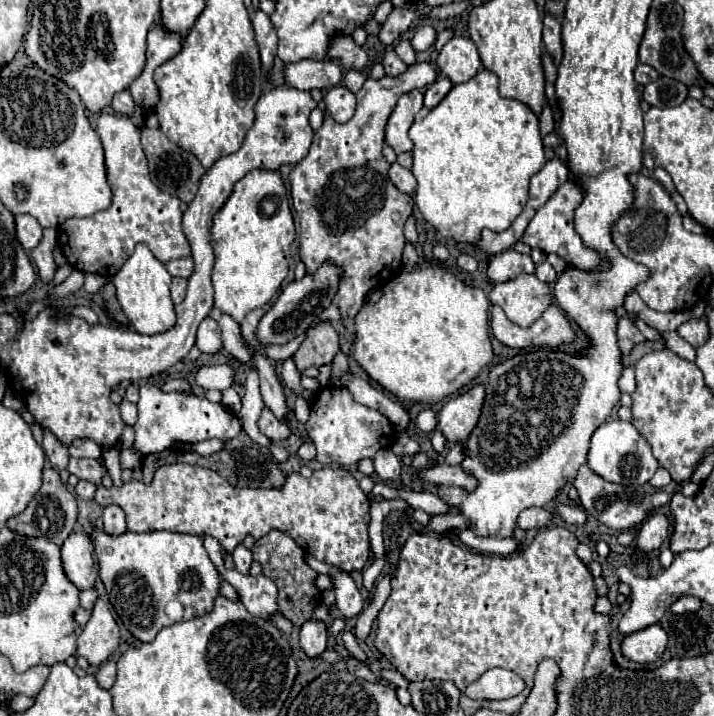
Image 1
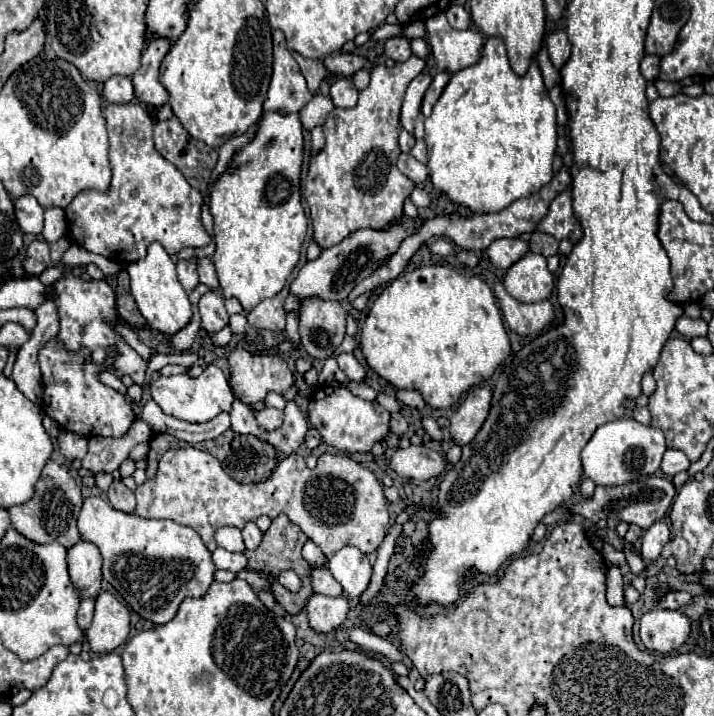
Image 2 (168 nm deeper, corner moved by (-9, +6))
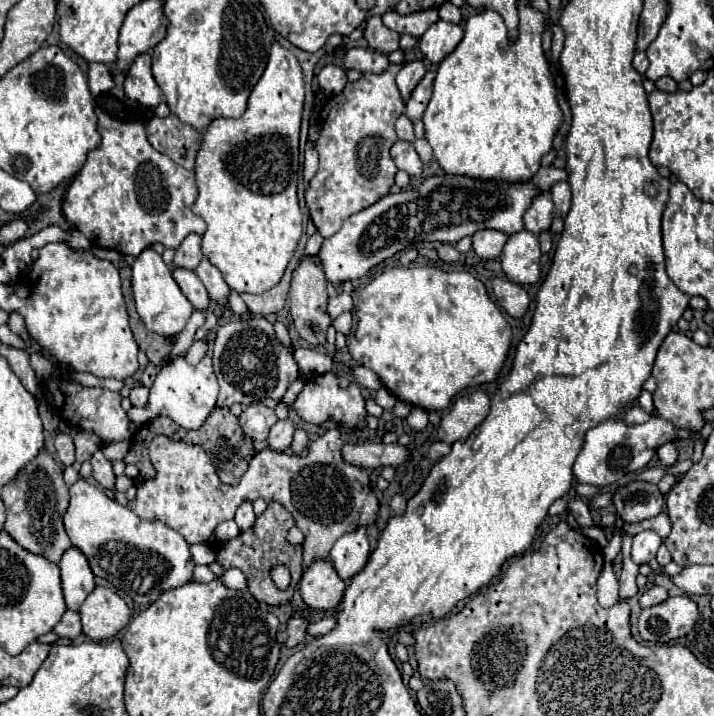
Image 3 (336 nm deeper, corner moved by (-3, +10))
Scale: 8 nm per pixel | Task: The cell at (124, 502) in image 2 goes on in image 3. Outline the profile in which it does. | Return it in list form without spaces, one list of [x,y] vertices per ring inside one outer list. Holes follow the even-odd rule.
[[[99,449],[97,453],[93,453],[91,465],[93,465],[93,477],[95,477],[105,489],[115,489],[115,475],[113,475],[111,463],[109,463],[109,459],[105,459],[105,455],[103,455],[101,449]]]

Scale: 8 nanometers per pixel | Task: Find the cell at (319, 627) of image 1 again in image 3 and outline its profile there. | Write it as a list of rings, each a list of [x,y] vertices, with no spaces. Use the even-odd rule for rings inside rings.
[[[323,557],[321,561],[313,561],[309,569],[303,573],[299,589],[303,601],[317,611],[333,611],[343,599],[345,581],[337,575],[331,557]]]

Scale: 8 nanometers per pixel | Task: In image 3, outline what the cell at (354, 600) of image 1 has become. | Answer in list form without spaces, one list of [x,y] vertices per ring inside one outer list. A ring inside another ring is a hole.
[[[359,527],[353,533],[345,533],[331,547],[333,565],[343,581],[349,581],[355,573],[359,573],[365,567],[369,553],[371,549],[369,549],[365,527]]]

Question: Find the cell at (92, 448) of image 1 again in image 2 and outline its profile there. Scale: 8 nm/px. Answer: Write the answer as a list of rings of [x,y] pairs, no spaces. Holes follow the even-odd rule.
[[[63,431],[59,435],[59,445],[61,445],[61,451],[67,459],[83,459],[85,453],[87,453],[87,445],[89,445],[89,439],[85,435],[77,435],[77,433],[71,433],[71,431]]]

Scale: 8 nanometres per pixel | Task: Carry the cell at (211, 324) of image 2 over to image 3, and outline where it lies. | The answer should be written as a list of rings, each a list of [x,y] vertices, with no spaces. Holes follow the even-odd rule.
[[[173,267],[171,273],[173,273],[173,279],[177,281],[177,285],[181,287],[183,295],[191,301],[191,305],[197,311],[205,311],[209,305],[209,295],[207,295],[207,289],[203,287],[203,283],[199,281],[199,277],[193,271],[181,269],[181,267]]]

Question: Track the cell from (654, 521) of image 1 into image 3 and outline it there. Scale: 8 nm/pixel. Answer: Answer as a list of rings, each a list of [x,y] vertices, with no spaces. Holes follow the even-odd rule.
[[[641,531],[633,537],[633,547],[631,547],[631,559],[637,563],[637,565],[643,565],[643,563],[649,563],[657,549],[661,545],[661,537],[655,533],[655,531]]]

